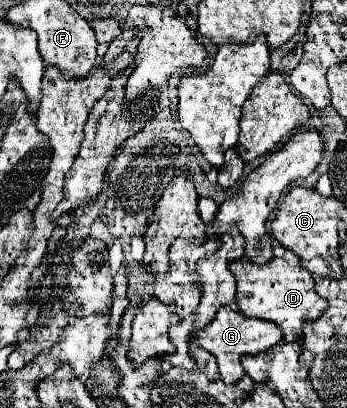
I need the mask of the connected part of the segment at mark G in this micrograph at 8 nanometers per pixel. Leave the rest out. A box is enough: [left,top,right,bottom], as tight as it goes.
[191,305,283,385]

